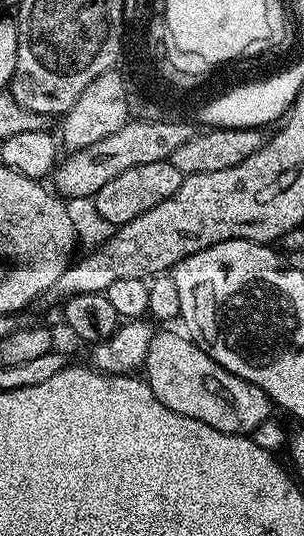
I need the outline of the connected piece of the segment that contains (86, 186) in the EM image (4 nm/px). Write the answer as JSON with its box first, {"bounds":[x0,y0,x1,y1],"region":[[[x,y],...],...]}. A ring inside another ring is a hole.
{"bounds":[55,120,194,199],"region":[[[129,120],[118,132],[106,136],[106,140],[98,140],[98,144],[90,144],[90,148],[71,151],[68,159],[61,161],[55,167],[55,193],[65,199],[91,199],[101,188],[102,184],[110,184],[114,176],[122,176],[126,168],[138,168],[138,164],[154,164],[166,162],[172,157],[179,146],[186,144],[194,133],[193,127],[187,122],[144,122]]]}

